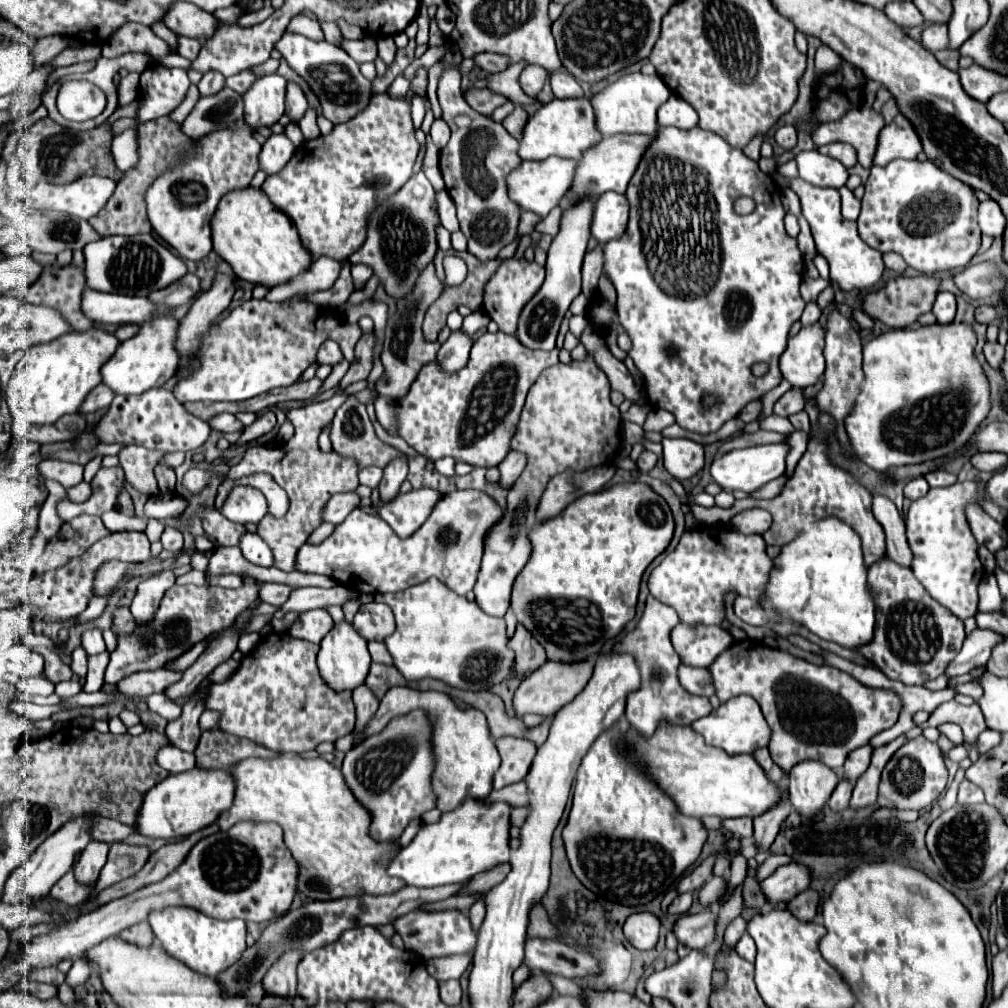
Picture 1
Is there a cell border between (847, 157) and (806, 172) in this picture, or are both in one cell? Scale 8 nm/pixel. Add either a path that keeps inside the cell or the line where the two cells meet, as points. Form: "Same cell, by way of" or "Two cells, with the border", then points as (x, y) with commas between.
Two cells, with the border (818, 150), (821, 154), (824, 154), (825, 156), (830, 156), (831, 158), (838, 160), (841, 164), (843, 164), (843, 166), (848, 171), (850, 171)

